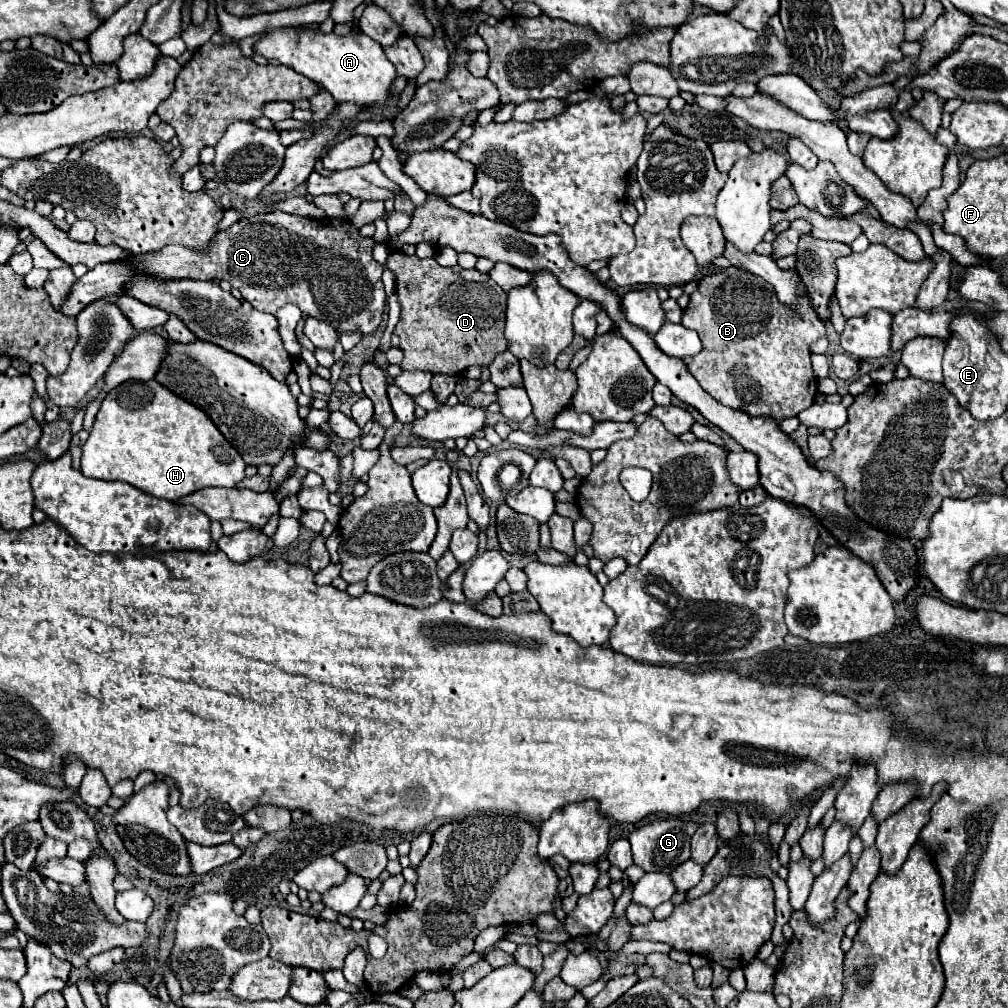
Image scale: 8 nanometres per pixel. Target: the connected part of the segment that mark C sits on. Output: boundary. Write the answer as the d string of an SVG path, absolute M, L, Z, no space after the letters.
M268 212L268 214L256 214L252 218L242 218L240 222L232 224L226 230L220 230L212 242L208 244L206 252L194 252L184 246L164 246L160 252L132 256L128 262L106 262L104 266L96 266L88 270L78 282L72 286L72 292L68 294L66 302L62 304L62 314L76 316L80 314L88 304L110 298L110 296L122 296L124 286L132 282L136 274L146 274L156 280L210 280L220 282L228 280L234 288L242 292L242 298L248 300L256 310L276 314L276 310L284 304L296 304L304 316L312 316L324 322L330 322L332 328L340 334L360 330L364 336L374 332L382 322L382 312L386 306L386 292L382 284L382 266L372 258L374 238L360 236L358 228L346 220L346 218L300 218L286 212Z

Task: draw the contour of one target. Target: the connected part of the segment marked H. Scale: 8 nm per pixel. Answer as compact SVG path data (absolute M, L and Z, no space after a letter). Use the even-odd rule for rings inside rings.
M130 380L110 390L104 398L96 414L92 432L86 444L82 446L80 472L88 478L98 480L124 480L156 498L176 502L178 498L208 486L234 488L244 478L244 468L246 464L240 458L240 454L226 442L220 430L210 422L210 418L206 418L206 414L200 408L178 398L156 380Z

